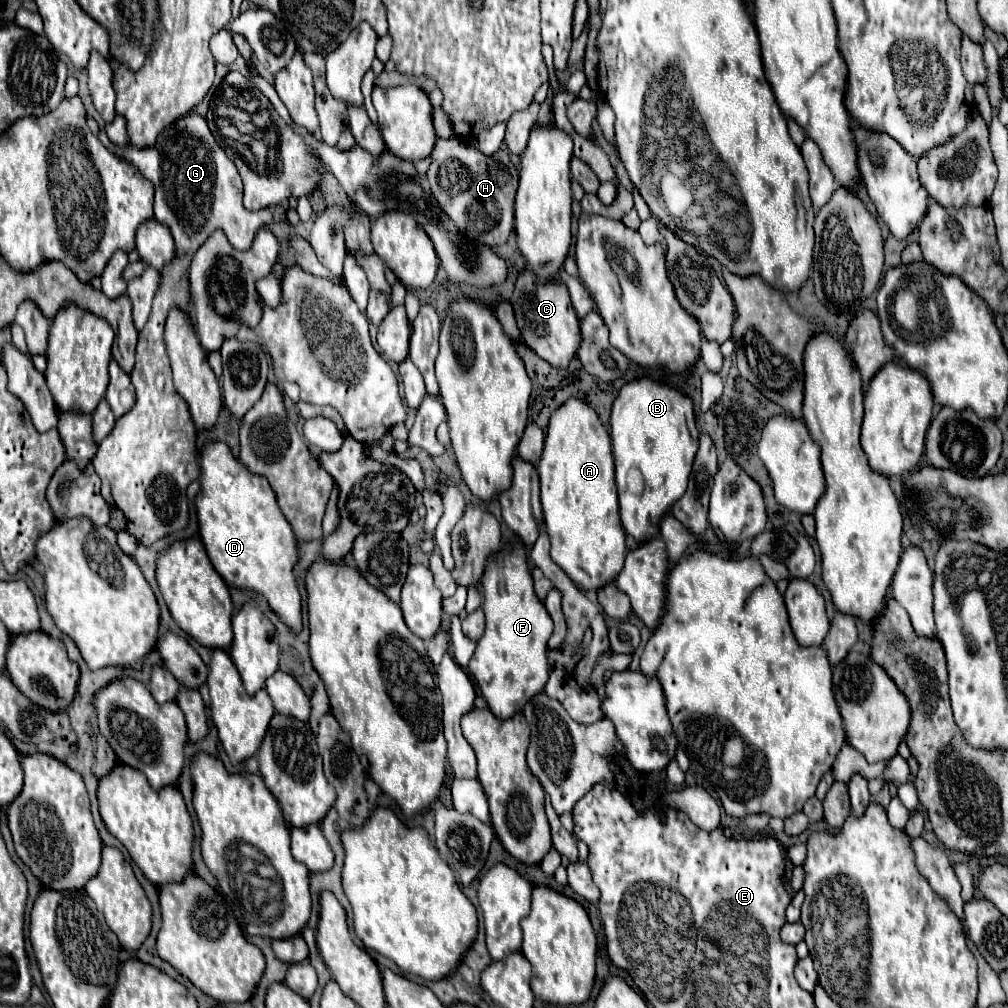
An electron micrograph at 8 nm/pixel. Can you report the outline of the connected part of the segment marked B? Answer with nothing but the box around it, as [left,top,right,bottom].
[611,378,699,542]

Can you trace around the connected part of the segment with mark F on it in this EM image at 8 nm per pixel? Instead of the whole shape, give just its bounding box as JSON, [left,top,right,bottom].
[469,544,553,720]

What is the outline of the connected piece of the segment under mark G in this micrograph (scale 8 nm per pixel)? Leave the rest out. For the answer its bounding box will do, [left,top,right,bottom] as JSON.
[99,114,273,254]

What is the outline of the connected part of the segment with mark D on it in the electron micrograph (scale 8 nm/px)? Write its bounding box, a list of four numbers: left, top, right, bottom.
[197,442,301,632]

